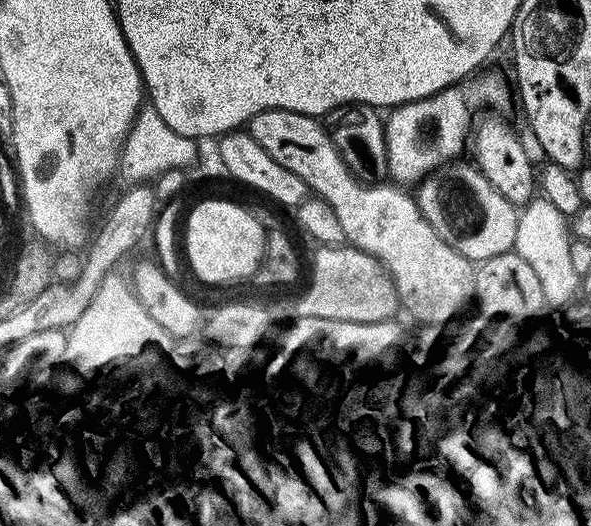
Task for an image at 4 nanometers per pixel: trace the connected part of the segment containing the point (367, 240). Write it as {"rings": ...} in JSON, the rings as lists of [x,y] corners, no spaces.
{"rings":[[[270,109],[261,111],[249,122],[249,132],[277,163],[293,171],[294,175],[299,175],[314,196],[322,197],[325,203],[329,203],[329,207],[333,207],[333,212],[341,223],[343,236],[350,244],[383,263],[383,268],[393,279],[395,290],[399,293],[400,306],[404,310],[408,309],[416,317],[416,322],[444,326],[449,321],[462,318],[470,310],[467,308],[472,308],[476,266],[465,259],[465,255],[453,251],[453,247],[449,247],[449,243],[445,243],[445,239],[441,239],[437,231],[433,231],[433,227],[429,227],[429,223],[421,215],[418,200],[403,190],[406,188],[395,183],[364,183],[354,177],[349,167],[345,167],[337,147],[333,147],[331,135],[322,120],[301,115],[297,111]]]}

